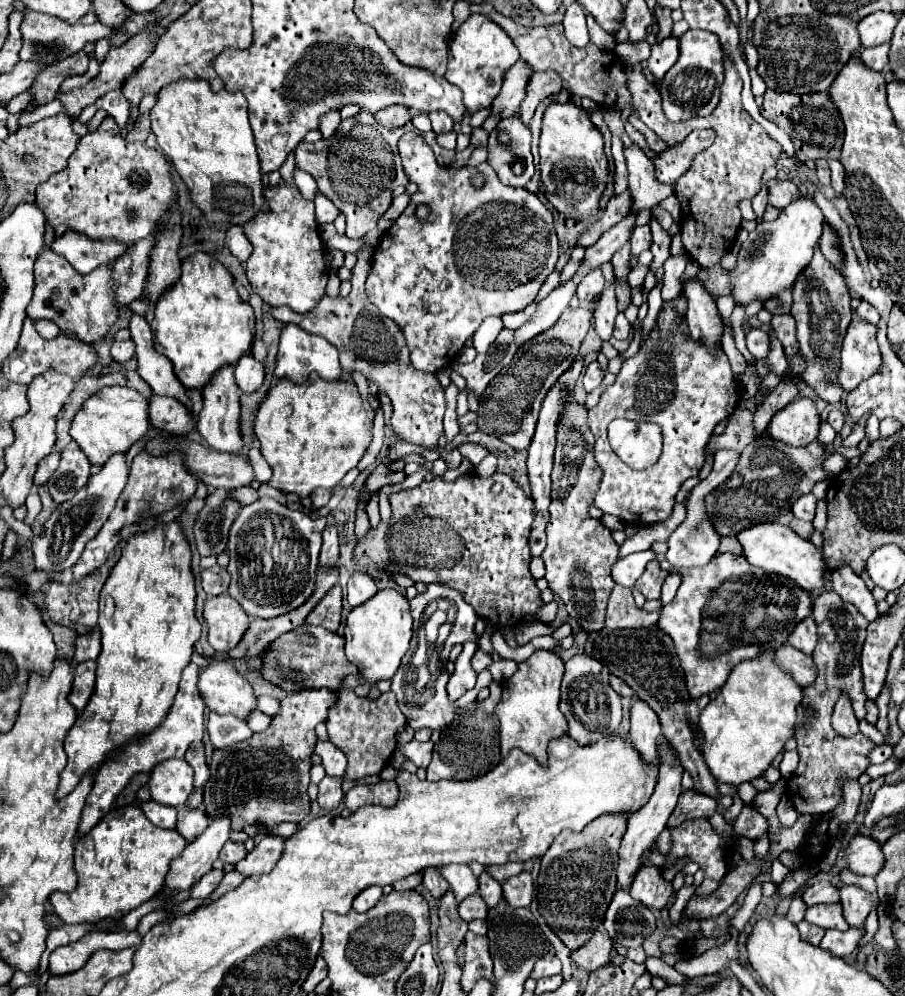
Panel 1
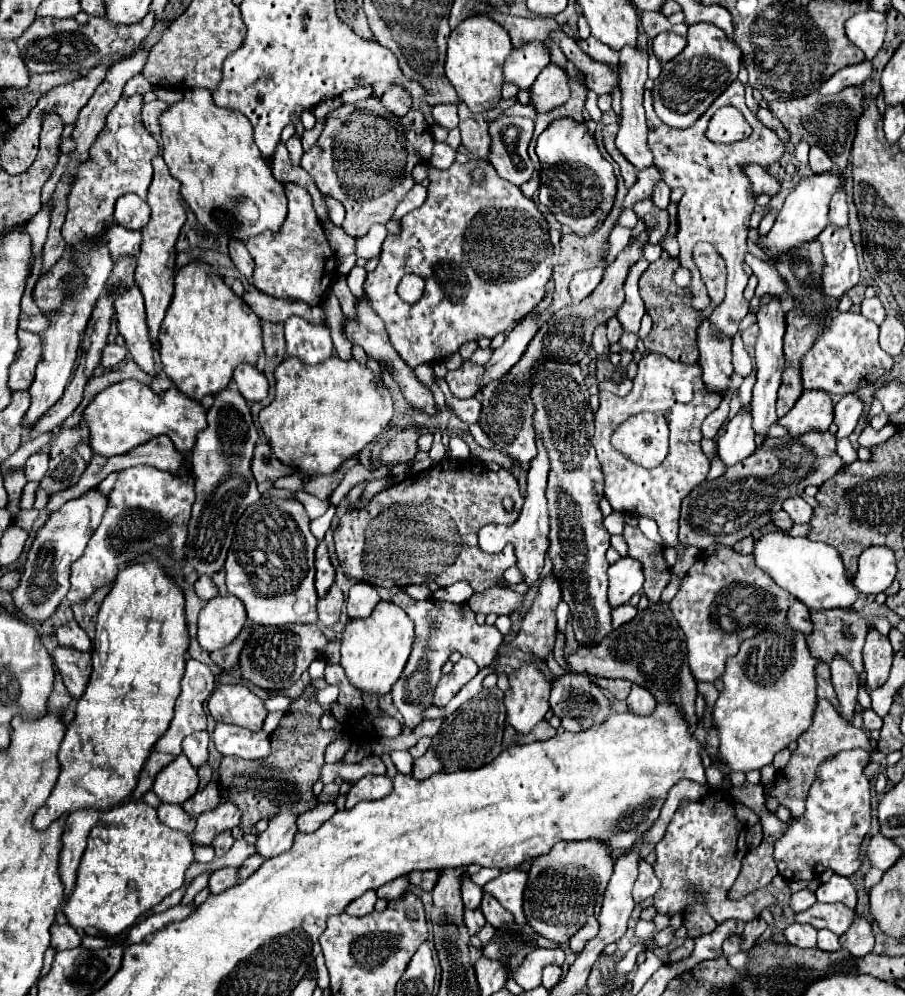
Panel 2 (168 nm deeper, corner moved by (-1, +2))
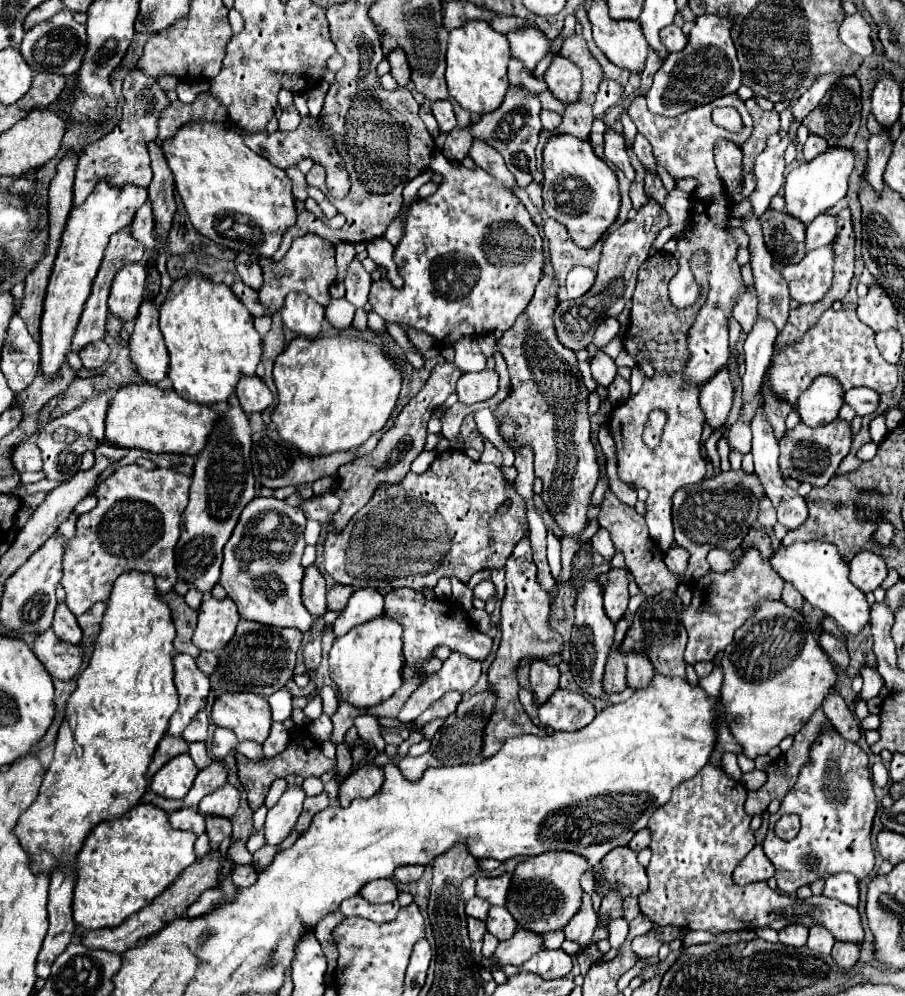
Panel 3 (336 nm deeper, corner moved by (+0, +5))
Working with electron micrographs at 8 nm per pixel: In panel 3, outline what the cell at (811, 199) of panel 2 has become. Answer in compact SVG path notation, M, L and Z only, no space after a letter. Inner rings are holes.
M831 148L825 154L817 156L811 162L801 164L799 168L791 170L785 178L785 212L805 226L811 224L821 212L833 208L845 194L847 194L847 180L853 170L853 152L847 148Z

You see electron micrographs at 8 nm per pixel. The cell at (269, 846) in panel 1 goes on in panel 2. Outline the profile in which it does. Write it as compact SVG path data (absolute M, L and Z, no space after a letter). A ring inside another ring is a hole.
M290 811L278 813L268 821L266 831L258 833L258 853L262 857L276 857L292 847L296 835L296 815Z

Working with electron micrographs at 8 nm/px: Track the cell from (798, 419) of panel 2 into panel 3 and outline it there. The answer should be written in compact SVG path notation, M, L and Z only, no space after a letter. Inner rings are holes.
M819 376L813 380L813 384L799 396L795 406L801 422L811 428L833 422L843 406L841 394L843 388L833 376Z

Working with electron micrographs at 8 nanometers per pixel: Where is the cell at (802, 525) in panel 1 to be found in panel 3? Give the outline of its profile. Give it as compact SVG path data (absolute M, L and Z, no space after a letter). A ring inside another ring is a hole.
M763 498L757 520L759 520L765 528L769 528L769 526L775 526L775 524L777 524L777 516L775 516L775 514L777 514L777 510L773 508L771 500L769 500L769 498Z

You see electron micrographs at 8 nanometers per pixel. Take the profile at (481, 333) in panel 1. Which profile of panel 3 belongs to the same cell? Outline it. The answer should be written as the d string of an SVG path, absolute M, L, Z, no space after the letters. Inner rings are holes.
M461 338L455 346L455 364L461 372L481 372L485 370L485 356L479 350L475 338Z

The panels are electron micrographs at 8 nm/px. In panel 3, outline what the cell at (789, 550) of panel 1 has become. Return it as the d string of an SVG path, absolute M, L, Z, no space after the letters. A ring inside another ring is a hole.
M821 540L813 542L795 542L791 546L781 546L773 552L769 558L773 570L777 574L793 584L795 590L801 592L801 596L813 606L837 620L841 628L849 634L857 634L869 620L869 604L865 600L865 594L857 590L849 580L849 566L843 562L843 558L837 552L837 546Z

